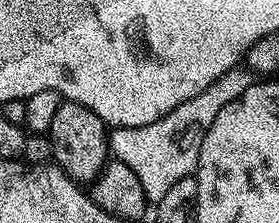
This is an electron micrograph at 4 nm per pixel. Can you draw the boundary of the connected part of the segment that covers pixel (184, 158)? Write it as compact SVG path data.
M239 67L224 71L216 83L212 83L200 95L192 95L188 103L180 103L168 115L156 119L156 123L144 123L144 127L111 128L108 133L110 153L113 160L126 164L140 179L140 187L144 187L147 202L157 203L168 195L168 190L180 183L180 179L191 176L198 168L200 159L200 143L204 143L204 135L216 115L220 115L223 107L228 107L232 99L244 95L248 87L256 80L249 68Z

